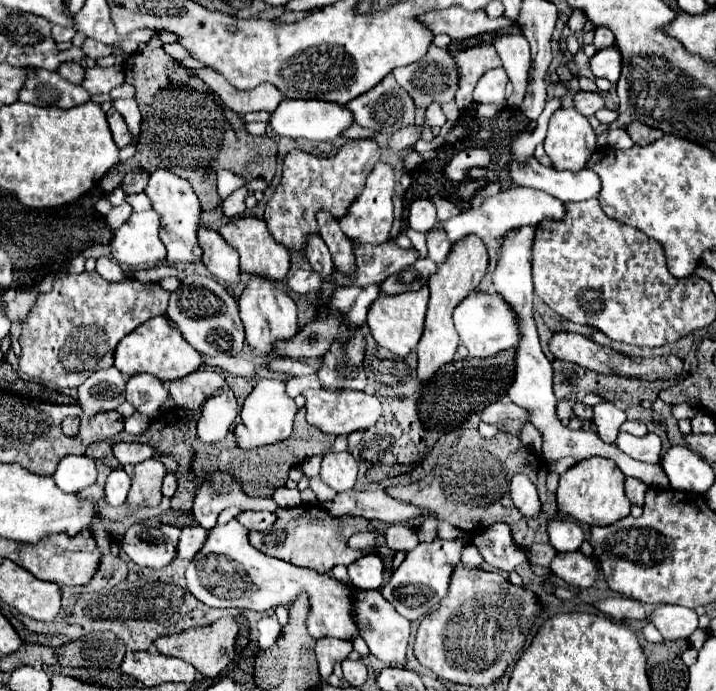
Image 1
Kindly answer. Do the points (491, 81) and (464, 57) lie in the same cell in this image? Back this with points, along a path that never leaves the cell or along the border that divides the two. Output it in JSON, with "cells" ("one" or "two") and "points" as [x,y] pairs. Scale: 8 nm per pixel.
{"cells":"two","points":[[474,102],[473,93],[482,74],[503,66]]}

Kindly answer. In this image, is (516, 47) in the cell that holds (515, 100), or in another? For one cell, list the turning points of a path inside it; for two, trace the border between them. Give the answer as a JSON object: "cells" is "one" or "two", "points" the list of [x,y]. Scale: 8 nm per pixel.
{"cells":"one","points":[[516,98]]}

